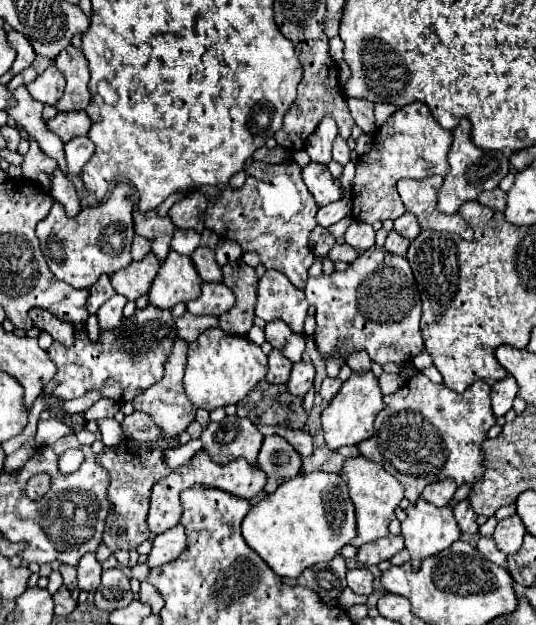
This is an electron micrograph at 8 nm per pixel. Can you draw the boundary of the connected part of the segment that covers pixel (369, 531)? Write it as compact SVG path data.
M348 457L344 461L342 473L348 479L350 487L350 499L356 507L356 521L358 521L358 535L352 541L354 547L362 547L370 541L376 541L384 535L388 535L388 525L394 519L394 509L398 507L400 499L404 497L404 487L396 477L384 471L382 465L376 465L376 461L368 461L366 457Z

